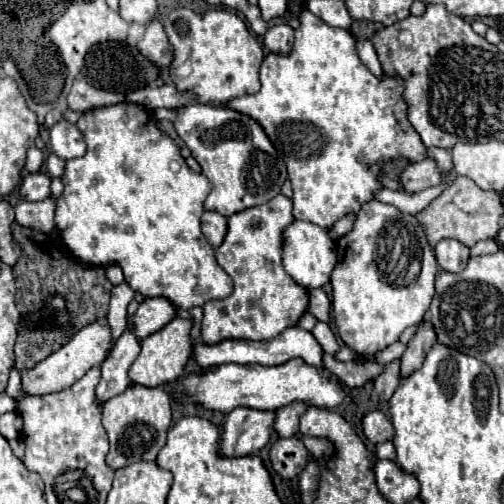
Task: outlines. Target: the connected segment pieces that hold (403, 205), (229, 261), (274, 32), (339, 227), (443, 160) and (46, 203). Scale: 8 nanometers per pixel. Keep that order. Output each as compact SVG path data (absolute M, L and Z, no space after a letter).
M450 172L442 184L438 184L438 186L434 186L434 188L426 188L426 190L422 190L422 192L418 192L418 194L394 192L394 190L384 188L382 192L378 192L376 198L378 198L380 202L386 202L386 204L392 204L392 206L400 208L402 212L414 212L414 214L416 214L416 212L422 212L422 210L442 192L442 188L446 188L446 184L450 184L450 180L454 180L454 178L456 178L456 174Z
M278 194L274 200L242 210L228 218L228 234L216 248L216 260L232 278L234 290L222 300L208 300L204 304L202 342L214 346L222 340L274 340L286 328L296 326L300 316L308 310L308 290L294 282L284 266L284 230L294 222L292 200Z
M288 24L272 26L264 36L264 46L270 52L290 52L294 42L294 28Z
M346 216L346 220L340 220L338 224L334 224L334 232L330 232L332 240L336 240L336 238L344 236L346 232L350 232L350 228L352 228L354 220L356 220L356 216Z
M428 148L428 156L434 158L442 170L446 170L446 172L452 170L452 156L446 150L442 150L442 148Z
M46 198L40 202L20 202L16 206L16 222L40 232L54 232L54 210L56 210L56 200Z

